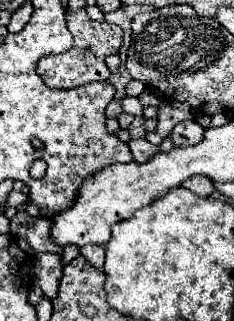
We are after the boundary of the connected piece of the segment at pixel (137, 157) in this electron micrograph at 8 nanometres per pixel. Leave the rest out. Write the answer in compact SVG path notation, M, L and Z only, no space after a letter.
M131 139L129 149L133 155L133 161L137 161L137 163L143 163L143 159L149 159L155 153L159 153L159 147L151 145L147 139Z

